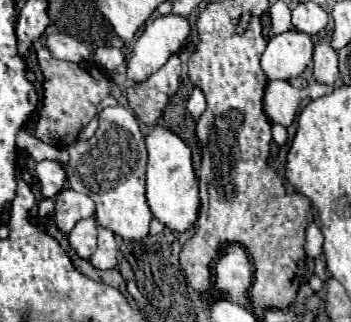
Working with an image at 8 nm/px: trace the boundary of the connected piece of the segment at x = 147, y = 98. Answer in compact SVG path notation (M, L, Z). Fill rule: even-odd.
M173 54L167 64L149 76L145 82L137 82L127 88L129 108L135 112L139 122L147 126L155 126L161 118L167 102L179 88L181 78L181 62L179 56Z

